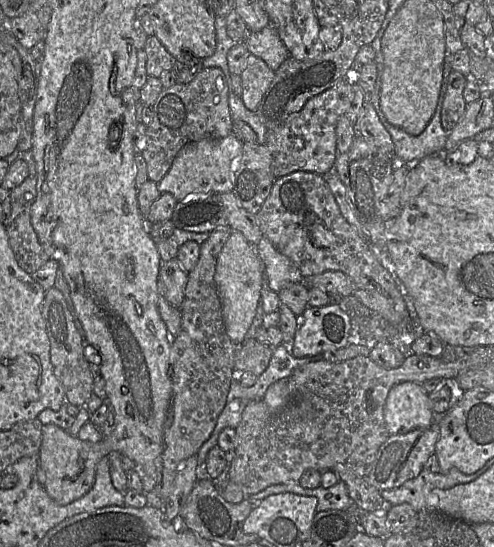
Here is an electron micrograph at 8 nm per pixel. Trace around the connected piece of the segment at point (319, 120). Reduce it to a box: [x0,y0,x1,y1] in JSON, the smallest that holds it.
[266,77,356,179]

